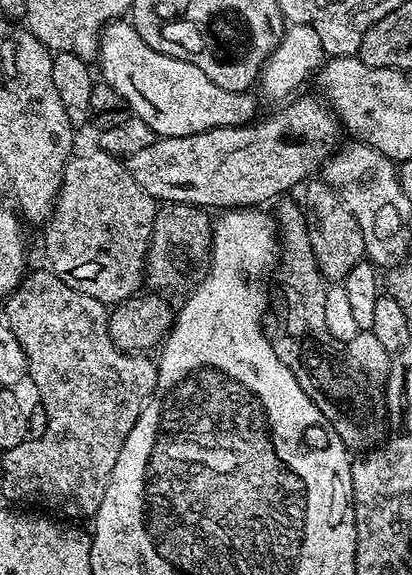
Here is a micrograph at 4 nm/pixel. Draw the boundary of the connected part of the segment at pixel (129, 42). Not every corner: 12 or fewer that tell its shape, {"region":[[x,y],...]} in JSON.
{"region":[[129,20],[102,30],[101,80],[158,137],[255,120],[253,92],[157,53]]}

